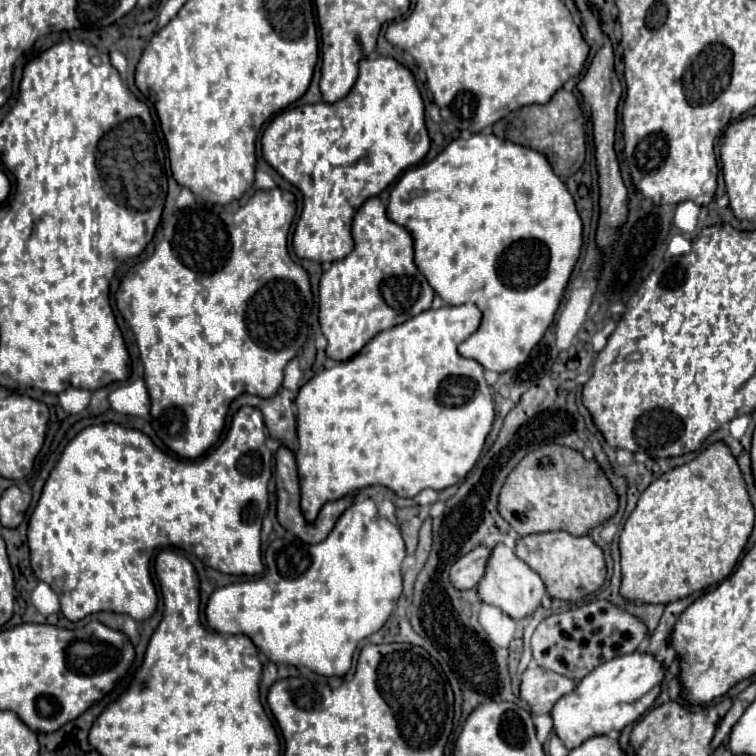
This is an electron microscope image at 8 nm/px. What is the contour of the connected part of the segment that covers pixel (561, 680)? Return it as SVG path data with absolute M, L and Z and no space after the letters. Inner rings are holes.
M530 665L524 673L520 673L520 699L530 705L532 715L548 713L554 703L574 687L576 683L568 677L538 665Z

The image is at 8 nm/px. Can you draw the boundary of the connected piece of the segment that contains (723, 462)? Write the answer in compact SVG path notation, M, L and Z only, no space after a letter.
M712 443L710 447L706 447L694 461L682 465L682 467L676 467L664 475L660 475L654 483L650 483L646 487L646 491L640 495L638 499L638 505L636 509L630 513L630 517L626 519L624 523L624 529L620 533L620 565L622 565L622 585L620 585L620 595L626 599L626 601L632 601L636 605L644 605L644 603L650 603L650 605L666 605L666 603L672 603L672 601L678 601L678 599L684 599L688 595L692 595L694 591L702 591L706 587L712 587L716 583L722 583L734 569L734 565L738 563L738 557L742 553L742 549L746 547L746 541L752 533L752 527L754 527L754 509L752 509L752 503L748 499L748 491L746 491L746 483L742 479L742 473L738 469L738 463L736 459L732 457L730 449L724 445L724 443Z

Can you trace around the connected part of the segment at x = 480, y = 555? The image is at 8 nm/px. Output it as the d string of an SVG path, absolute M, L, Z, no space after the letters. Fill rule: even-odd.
M478 545L468 555L460 557L450 567L450 583L456 589L472 589L482 579L482 573L486 569L486 557L490 557L490 549Z

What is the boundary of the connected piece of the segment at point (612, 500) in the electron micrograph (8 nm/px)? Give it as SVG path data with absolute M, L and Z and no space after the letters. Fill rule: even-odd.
M542 445L530 451L506 477L500 495L500 515L518 535L568 531L588 535L590 529L608 521L618 509L618 497L596 461L584 461L578 451L560 445Z

